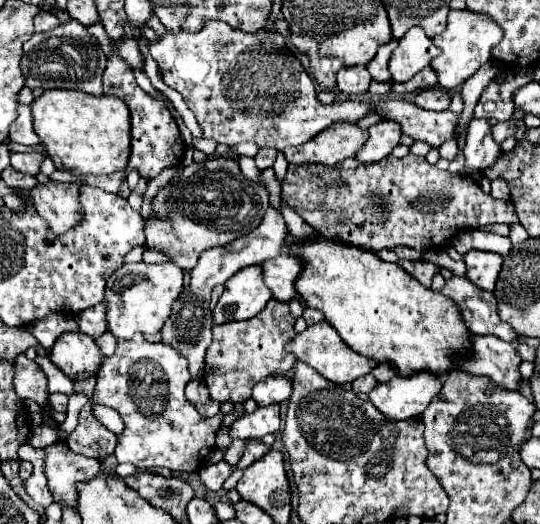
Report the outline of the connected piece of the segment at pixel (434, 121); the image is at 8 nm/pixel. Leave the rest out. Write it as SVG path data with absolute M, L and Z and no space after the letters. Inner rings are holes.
M386 99L376 103L376 113L384 119L396 121L402 125L404 135L412 139L426 141L434 147L442 145L448 139L454 139L460 115L452 111L426 111L404 99Z

